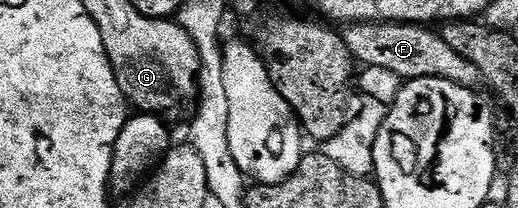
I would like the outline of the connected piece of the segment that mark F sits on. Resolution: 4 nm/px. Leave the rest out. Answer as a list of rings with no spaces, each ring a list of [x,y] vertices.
[[[368,22],[365,24],[349,24],[341,32],[345,46],[349,50],[352,61],[358,62],[363,68],[379,67],[397,74],[399,79],[406,82],[417,78],[441,78],[445,82],[453,82],[462,88],[474,89],[477,84],[479,71],[461,54],[457,54],[451,46],[445,46],[442,35],[434,27],[421,24],[393,24],[390,22]]]

